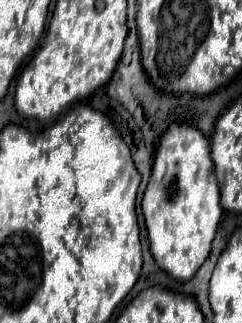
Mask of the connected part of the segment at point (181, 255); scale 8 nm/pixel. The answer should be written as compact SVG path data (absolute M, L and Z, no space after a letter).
M170 124L162 134L154 152L152 178L144 192L142 214L156 264L176 280L190 280L208 258L222 216L210 142L196 126Z

